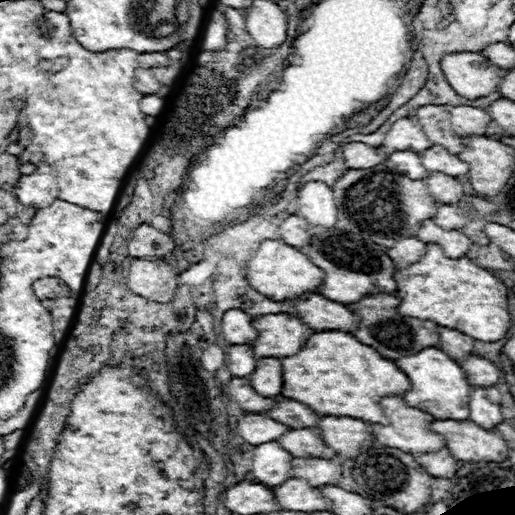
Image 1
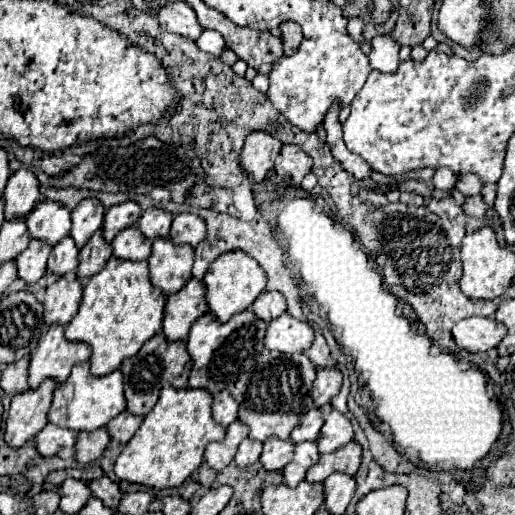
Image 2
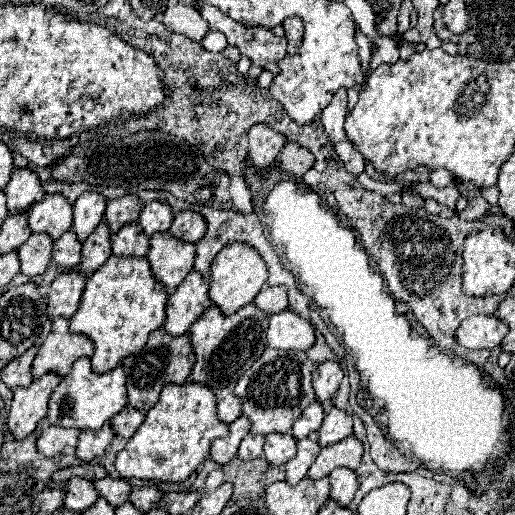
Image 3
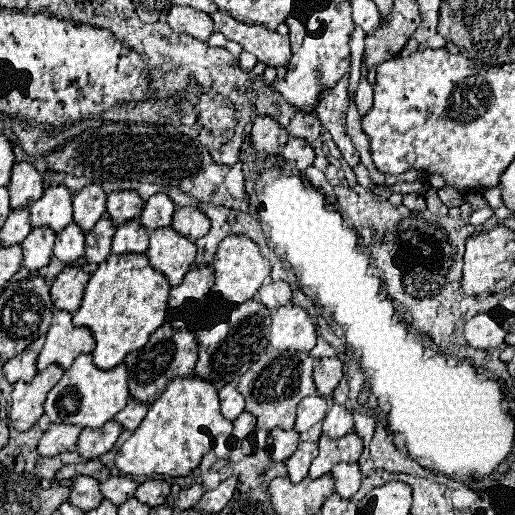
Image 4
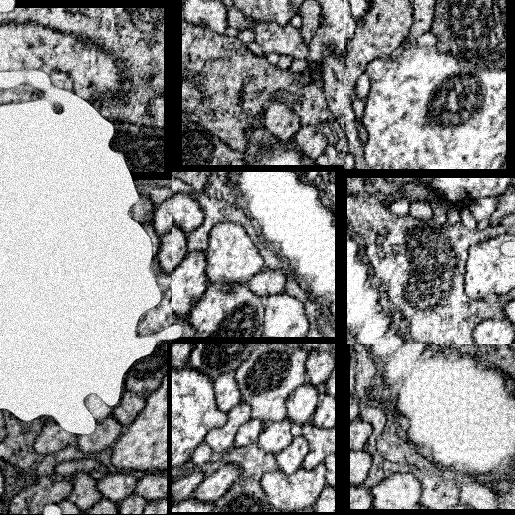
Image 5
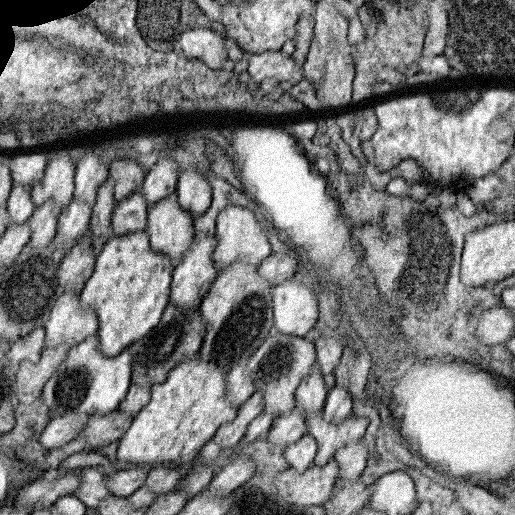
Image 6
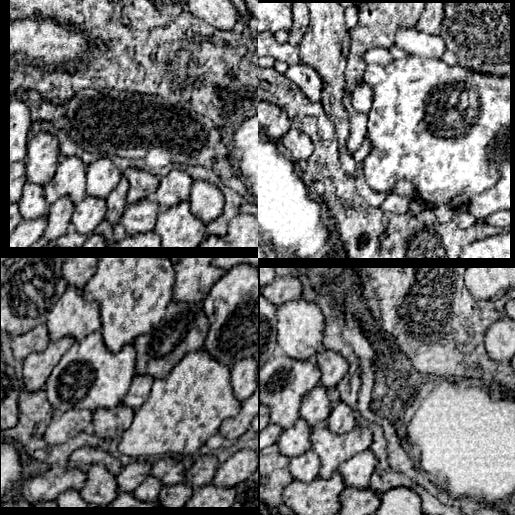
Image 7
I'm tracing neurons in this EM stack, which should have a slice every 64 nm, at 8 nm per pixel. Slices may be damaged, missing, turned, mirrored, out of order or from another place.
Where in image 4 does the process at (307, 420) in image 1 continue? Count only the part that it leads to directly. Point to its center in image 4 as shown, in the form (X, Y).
(98, 242)

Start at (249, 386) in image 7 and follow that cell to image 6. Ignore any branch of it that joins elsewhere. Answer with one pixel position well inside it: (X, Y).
(240, 388)

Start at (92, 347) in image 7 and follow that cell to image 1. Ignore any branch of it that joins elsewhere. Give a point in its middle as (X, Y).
(440, 386)

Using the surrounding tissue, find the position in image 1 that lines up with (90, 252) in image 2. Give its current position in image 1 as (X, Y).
(284, 416)

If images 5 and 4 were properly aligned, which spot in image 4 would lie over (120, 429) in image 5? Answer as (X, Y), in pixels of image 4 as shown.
(125, 431)

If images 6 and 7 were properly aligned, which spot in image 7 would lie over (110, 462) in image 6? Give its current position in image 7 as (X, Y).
(111, 460)

